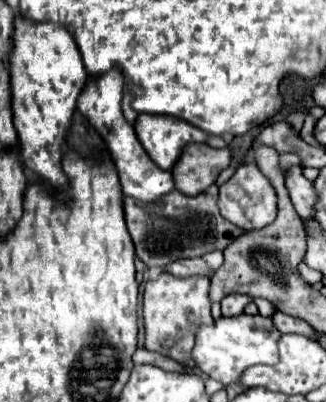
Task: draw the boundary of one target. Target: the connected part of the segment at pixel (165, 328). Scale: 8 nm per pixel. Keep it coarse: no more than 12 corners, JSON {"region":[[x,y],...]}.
{"region":[[207,277],[145,283],[145,349],[197,369],[191,347],[211,325]]}

